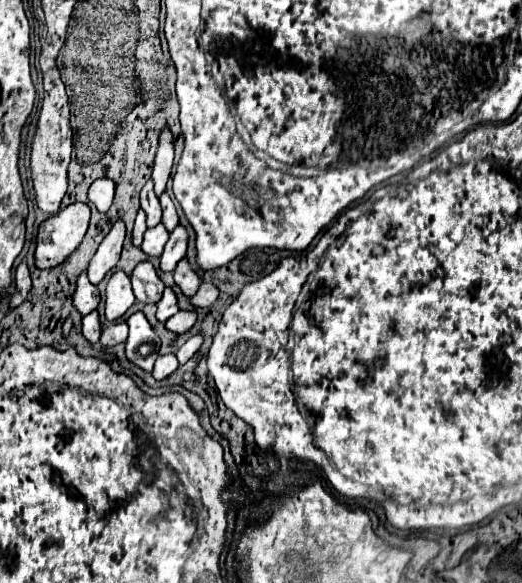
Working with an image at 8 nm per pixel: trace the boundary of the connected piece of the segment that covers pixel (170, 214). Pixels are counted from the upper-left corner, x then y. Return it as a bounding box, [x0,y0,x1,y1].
[161,193,179,233]

